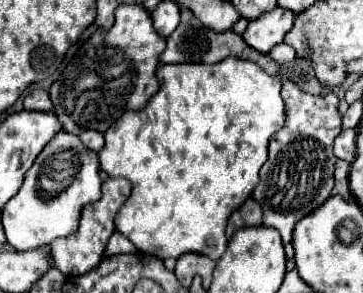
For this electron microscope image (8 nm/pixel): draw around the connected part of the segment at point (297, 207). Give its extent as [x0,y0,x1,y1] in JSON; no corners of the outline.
[251,81,341,245]

